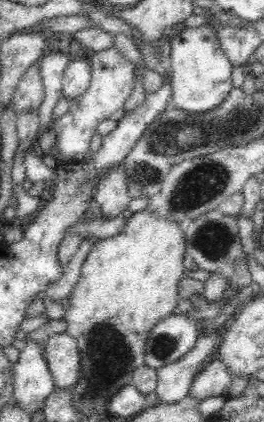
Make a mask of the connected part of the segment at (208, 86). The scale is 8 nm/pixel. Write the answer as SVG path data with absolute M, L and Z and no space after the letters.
M205 22L197 27L185 26L170 37L169 82L172 85L174 106L187 112L201 112L215 108L233 88L231 83L232 62L222 51L214 25Z

